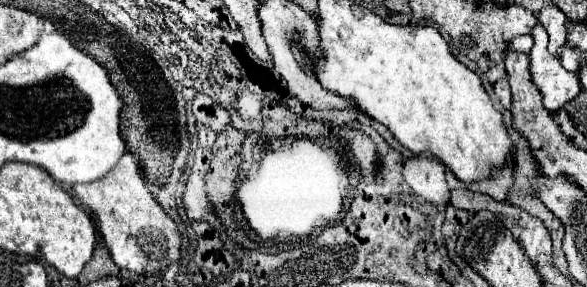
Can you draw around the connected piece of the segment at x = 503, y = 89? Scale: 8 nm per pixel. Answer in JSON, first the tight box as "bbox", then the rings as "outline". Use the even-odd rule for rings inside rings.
{"bbox":[494,76,512,108],"outline":[[[506,76],[494,84],[494,94],[496,94],[498,100],[504,104],[504,108],[510,108],[510,98],[512,98],[512,94],[510,94],[510,86],[508,86],[508,82],[506,82]]]}

